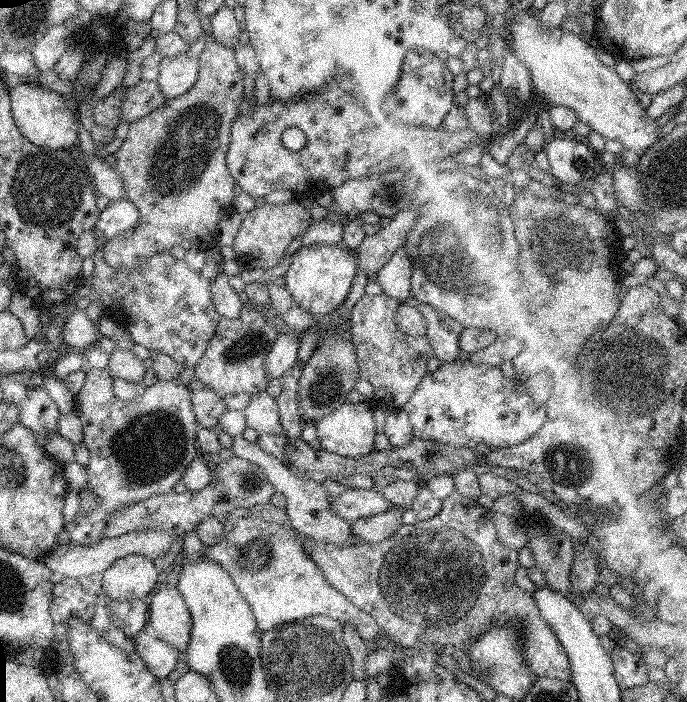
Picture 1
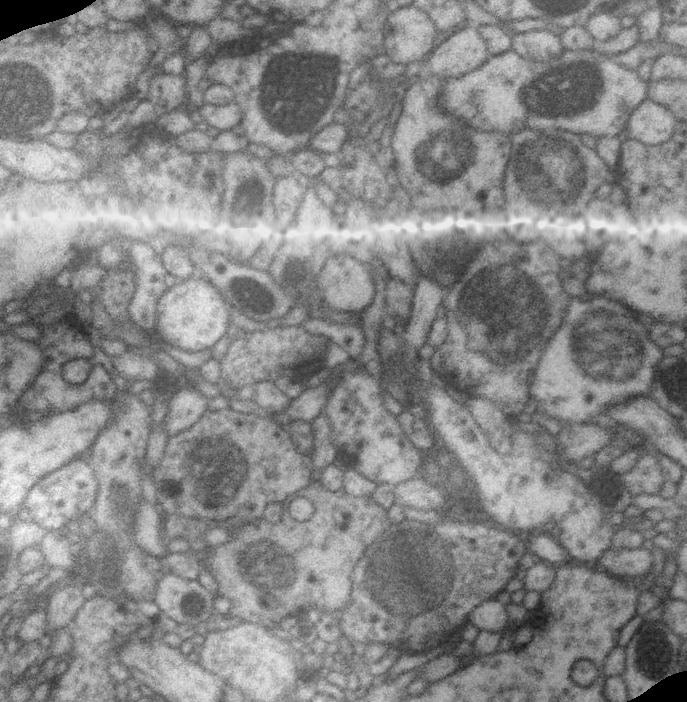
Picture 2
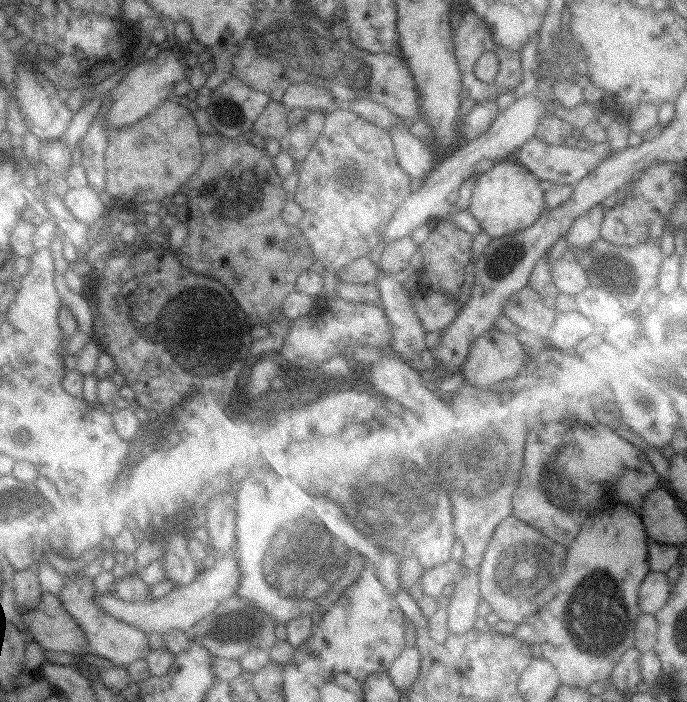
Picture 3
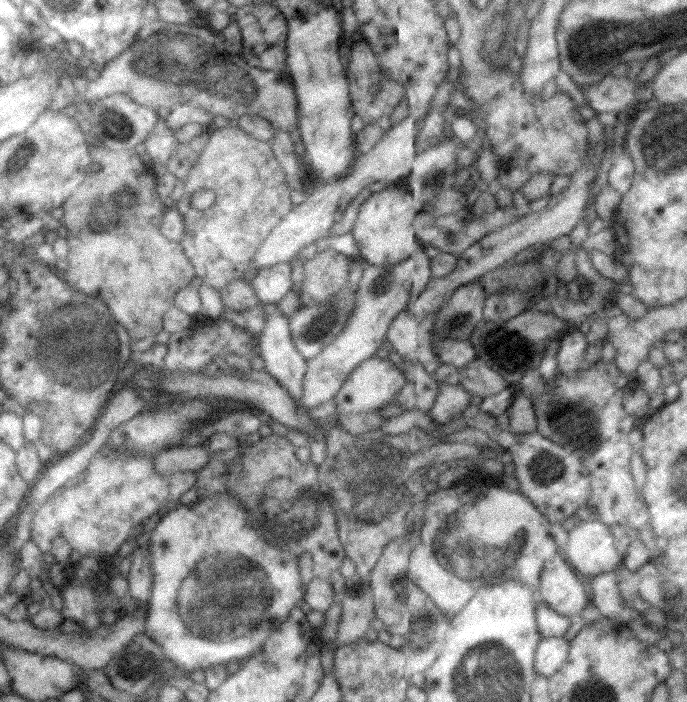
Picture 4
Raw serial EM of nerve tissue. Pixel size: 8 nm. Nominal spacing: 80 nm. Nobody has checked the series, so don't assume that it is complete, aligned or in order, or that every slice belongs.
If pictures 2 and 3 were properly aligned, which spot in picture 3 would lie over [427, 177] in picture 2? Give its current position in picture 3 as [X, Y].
[554, 451]

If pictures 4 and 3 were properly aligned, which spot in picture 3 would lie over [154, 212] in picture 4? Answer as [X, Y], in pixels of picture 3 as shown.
[271, 197]

